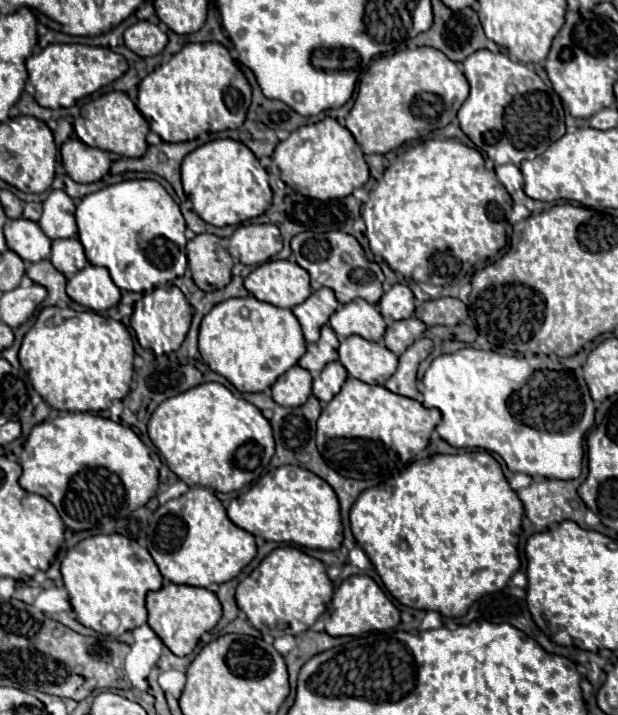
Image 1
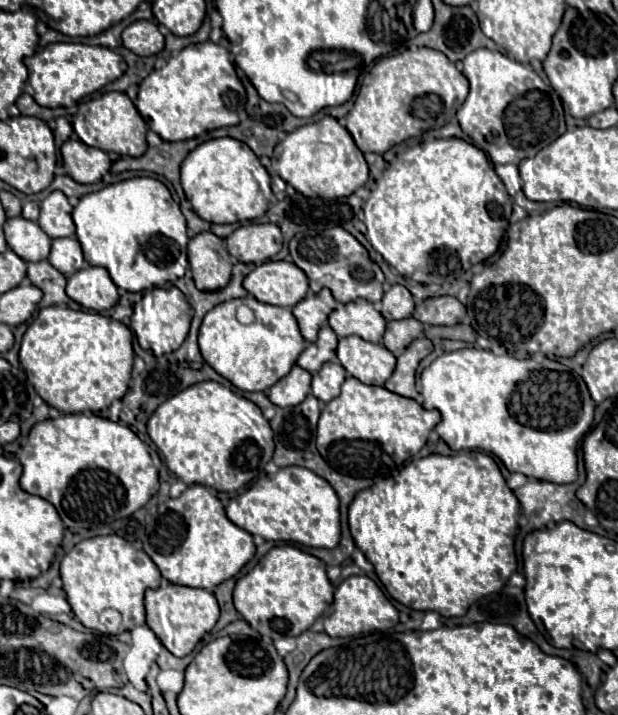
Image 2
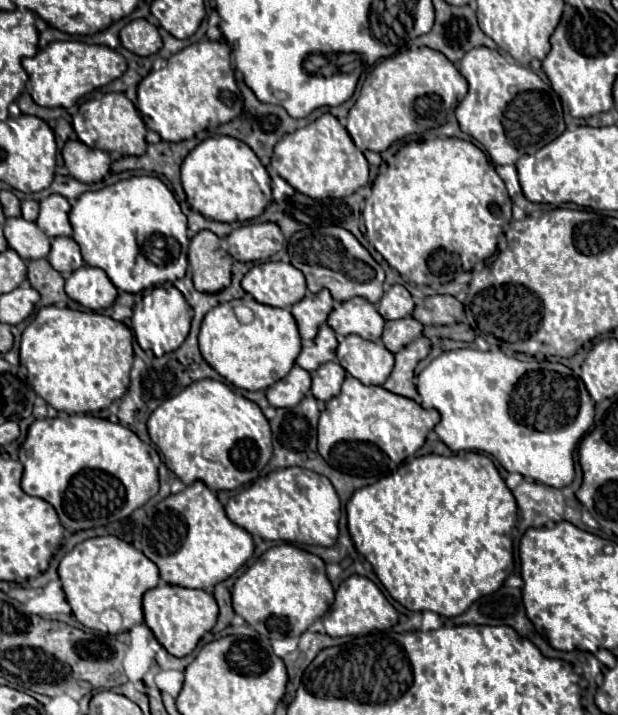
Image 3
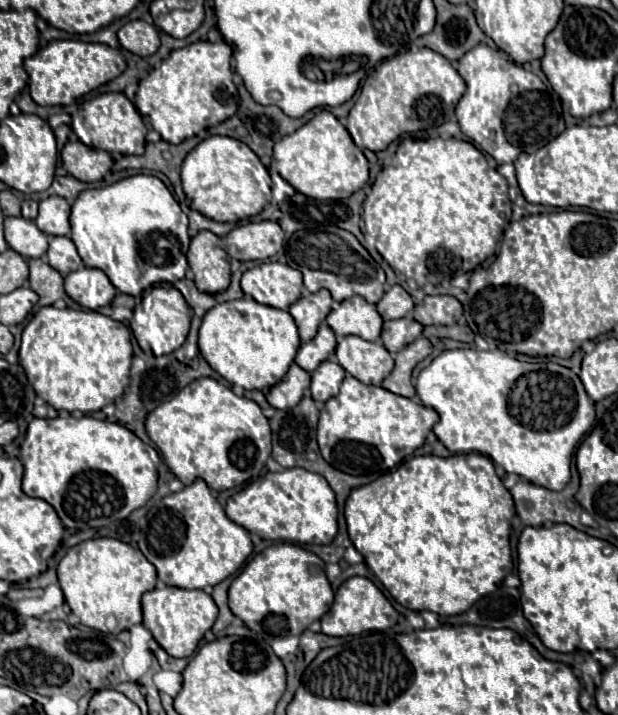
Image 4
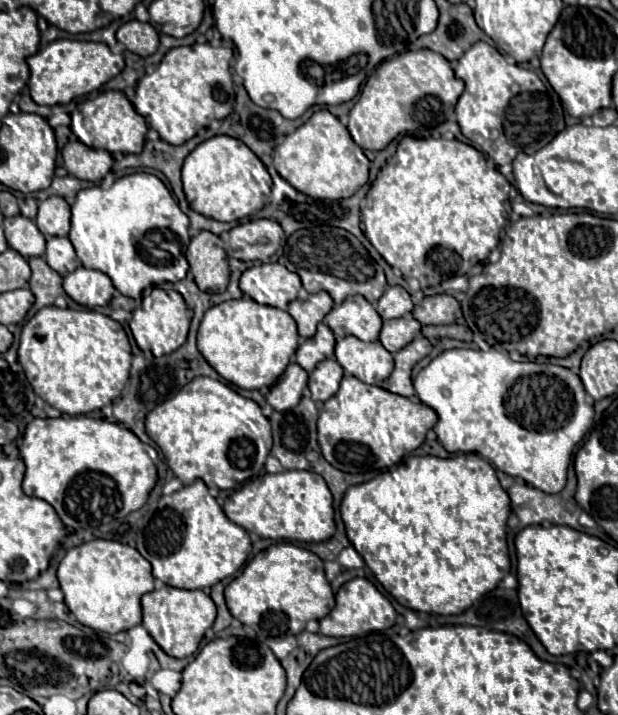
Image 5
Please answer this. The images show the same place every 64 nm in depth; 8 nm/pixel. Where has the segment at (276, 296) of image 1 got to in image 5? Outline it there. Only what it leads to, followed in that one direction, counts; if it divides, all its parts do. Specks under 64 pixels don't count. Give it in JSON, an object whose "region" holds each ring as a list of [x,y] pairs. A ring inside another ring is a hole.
{"region":[[[278,262],[252,266],[240,276],[240,290],[244,294],[248,294],[258,304],[280,310],[286,310],[286,306],[298,296],[300,288],[300,278]]]}

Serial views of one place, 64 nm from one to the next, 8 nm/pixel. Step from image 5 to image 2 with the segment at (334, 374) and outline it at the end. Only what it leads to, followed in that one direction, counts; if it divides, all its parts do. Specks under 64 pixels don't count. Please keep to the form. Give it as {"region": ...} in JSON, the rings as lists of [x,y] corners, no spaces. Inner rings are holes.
{"region":[[[328,362],[312,376],[312,394],[322,402],[330,402],[340,394],[340,386],[344,378],[346,378],[346,370],[340,364]]]}

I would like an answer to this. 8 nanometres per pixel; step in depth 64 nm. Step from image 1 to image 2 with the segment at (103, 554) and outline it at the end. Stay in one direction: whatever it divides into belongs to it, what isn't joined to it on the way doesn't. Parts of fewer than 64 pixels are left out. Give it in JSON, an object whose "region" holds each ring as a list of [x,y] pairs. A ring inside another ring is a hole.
{"region":[[[94,536],[78,542],[62,560],[60,576],[64,582],[64,592],[68,604],[72,606],[74,616],[92,630],[100,632],[98,616],[106,608],[114,608],[122,614],[122,630],[132,630],[144,622],[144,592],[148,588],[158,588],[160,570],[158,566],[142,552],[136,550],[124,538]]]}

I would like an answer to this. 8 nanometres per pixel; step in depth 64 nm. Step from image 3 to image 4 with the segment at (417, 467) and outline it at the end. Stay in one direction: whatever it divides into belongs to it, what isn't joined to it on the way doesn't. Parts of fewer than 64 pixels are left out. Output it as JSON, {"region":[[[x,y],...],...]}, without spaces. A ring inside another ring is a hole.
{"region":[[[456,454],[456,456],[448,456],[448,458],[414,456],[414,460],[410,464],[404,464],[396,472],[388,472],[388,474],[385,472],[374,482],[354,488],[344,504],[348,536],[354,544],[354,548],[366,558],[368,568],[376,574],[376,578],[384,584],[384,588],[392,594],[392,598],[398,604],[402,604],[404,608],[410,608],[416,612],[430,610],[440,616],[452,616],[452,614],[466,612],[478,598],[494,592],[500,586],[500,582],[506,578],[506,574],[512,572],[512,554],[510,554],[510,520],[512,520],[512,516],[514,516],[514,502],[512,502],[510,492],[504,488],[502,480],[498,478],[494,464],[486,456],[478,456],[478,454]]]}

